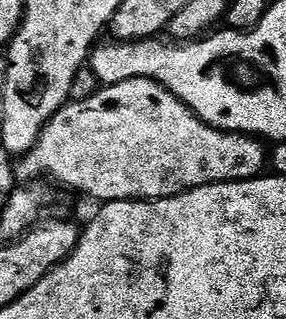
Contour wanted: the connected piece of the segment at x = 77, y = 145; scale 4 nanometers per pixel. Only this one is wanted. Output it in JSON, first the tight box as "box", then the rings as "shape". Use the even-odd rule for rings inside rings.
{"box":[17,79,267,201],"shape":[[[132,79],[97,90],[101,91],[86,99],[78,98],[66,103],[64,109],[47,124],[37,144],[18,162],[21,164],[17,167],[17,175],[21,181],[54,179],[73,191],[82,191],[100,201],[156,201],[182,195],[209,183],[238,183],[244,179],[256,179],[266,170],[267,147],[262,140],[252,135],[236,135],[233,131],[209,127],[162,83]]]}

